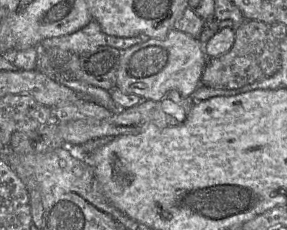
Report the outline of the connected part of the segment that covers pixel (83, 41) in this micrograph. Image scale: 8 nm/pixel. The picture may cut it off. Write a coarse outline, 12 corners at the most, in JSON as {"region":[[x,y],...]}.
{"region":[[97,21],[73,33],[44,39],[53,47],[81,55],[100,46],[124,51],[149,38],[107,35]]}

